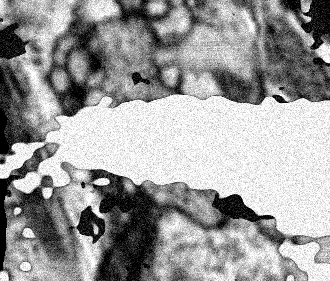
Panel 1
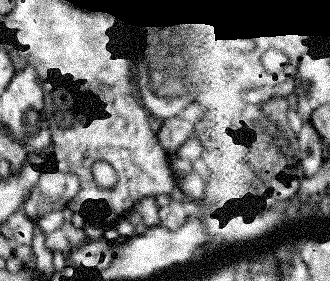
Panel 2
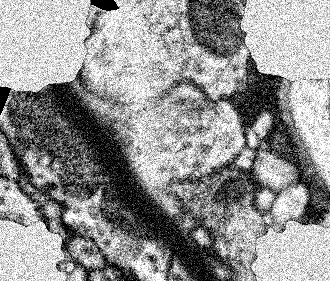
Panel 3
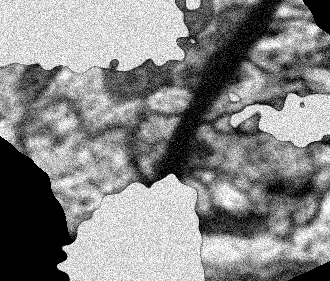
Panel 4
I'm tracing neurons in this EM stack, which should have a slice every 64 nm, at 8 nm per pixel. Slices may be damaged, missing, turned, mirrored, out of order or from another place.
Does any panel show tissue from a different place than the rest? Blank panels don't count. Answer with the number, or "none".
2

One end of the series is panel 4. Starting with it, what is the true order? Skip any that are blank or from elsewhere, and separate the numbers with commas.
4, 1, 3

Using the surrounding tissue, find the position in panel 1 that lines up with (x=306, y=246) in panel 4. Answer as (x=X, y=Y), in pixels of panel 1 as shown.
(x=34, y=66)

